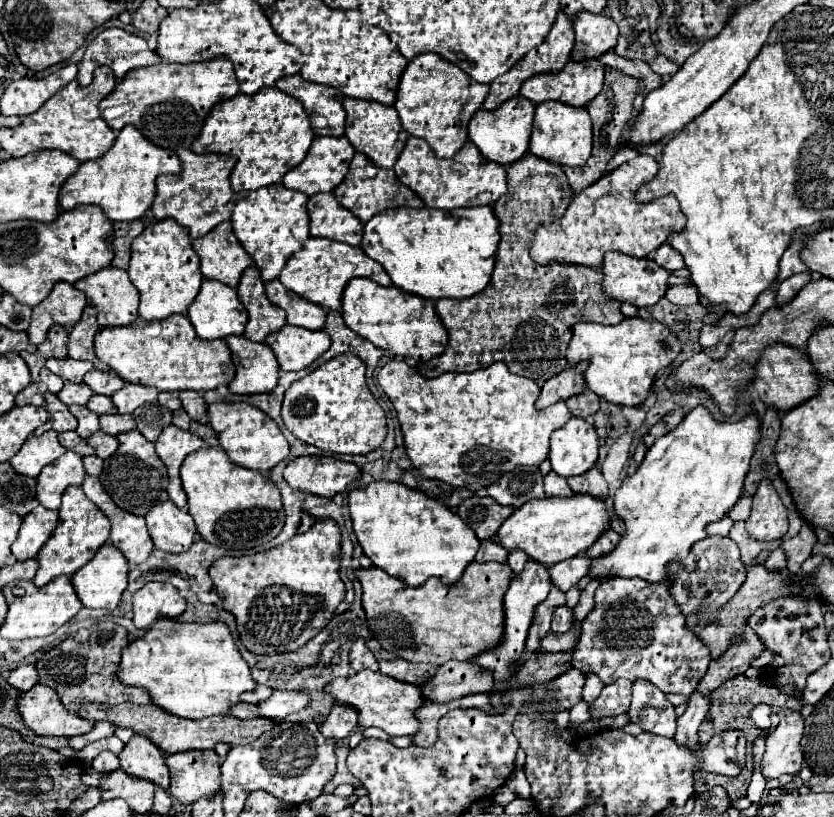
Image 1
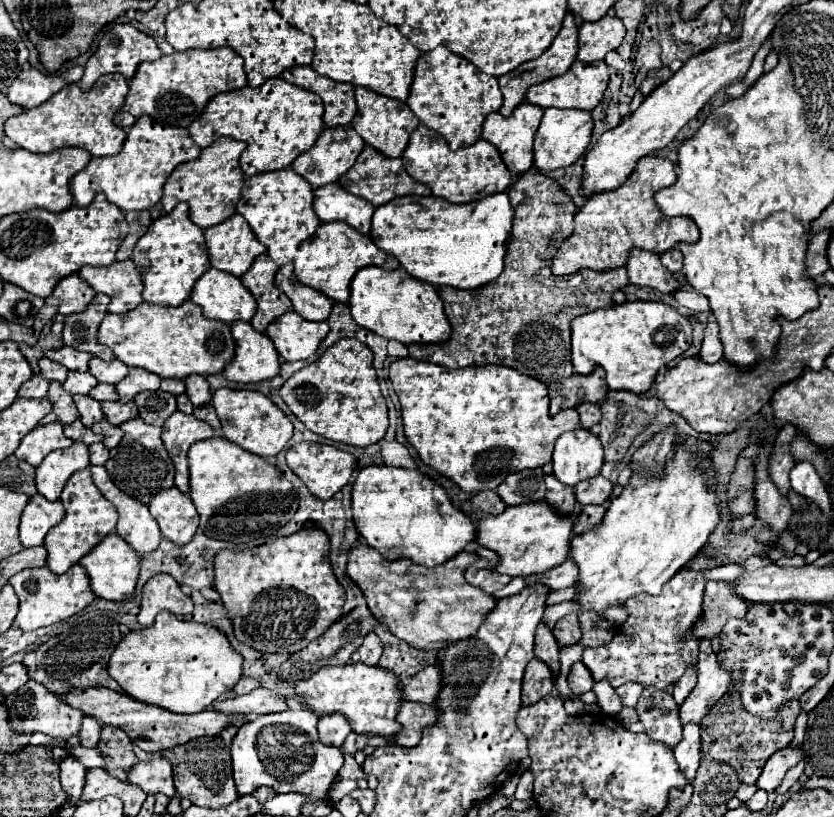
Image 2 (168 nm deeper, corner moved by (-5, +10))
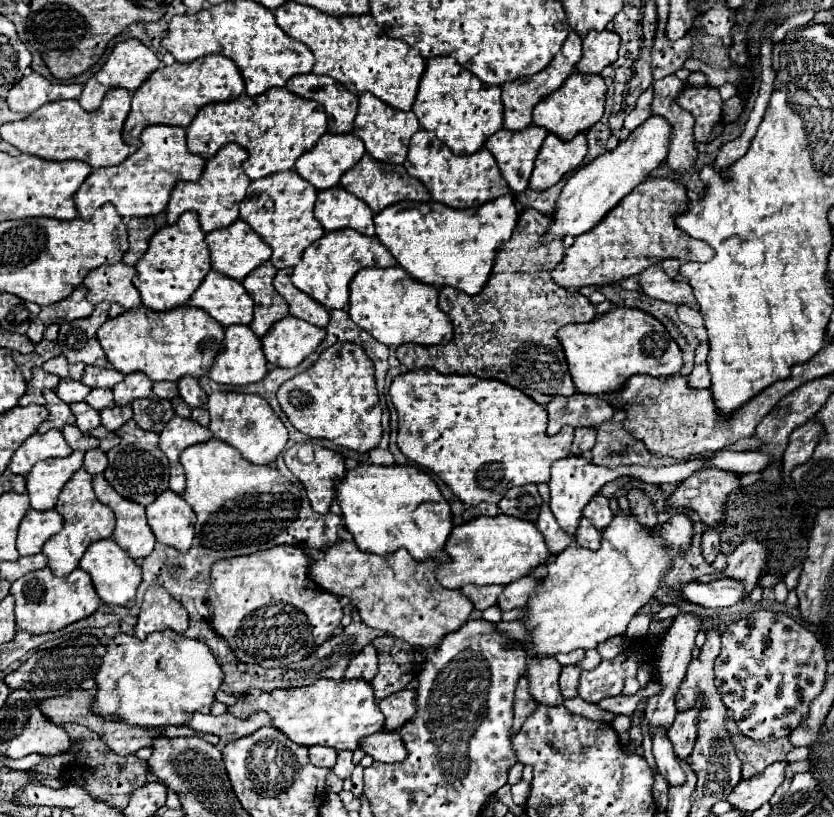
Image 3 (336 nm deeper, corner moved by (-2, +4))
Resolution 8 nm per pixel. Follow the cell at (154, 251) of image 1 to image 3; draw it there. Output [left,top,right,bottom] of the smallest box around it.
[133,212,211,312]

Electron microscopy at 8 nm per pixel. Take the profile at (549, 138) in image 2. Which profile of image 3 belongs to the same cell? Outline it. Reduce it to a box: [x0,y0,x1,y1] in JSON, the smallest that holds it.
[529,134,587,192]

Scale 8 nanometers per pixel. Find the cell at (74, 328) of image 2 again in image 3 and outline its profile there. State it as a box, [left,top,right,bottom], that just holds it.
[59,302,109,366]

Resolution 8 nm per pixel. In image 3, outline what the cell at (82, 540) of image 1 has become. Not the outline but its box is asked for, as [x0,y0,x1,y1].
[43,468,115,576]

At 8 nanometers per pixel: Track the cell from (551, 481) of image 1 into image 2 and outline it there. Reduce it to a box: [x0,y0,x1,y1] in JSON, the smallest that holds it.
[546,474,576,514]

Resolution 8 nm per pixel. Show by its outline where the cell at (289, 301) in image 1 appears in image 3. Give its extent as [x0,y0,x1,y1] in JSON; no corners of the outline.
[275,268,329,328]

